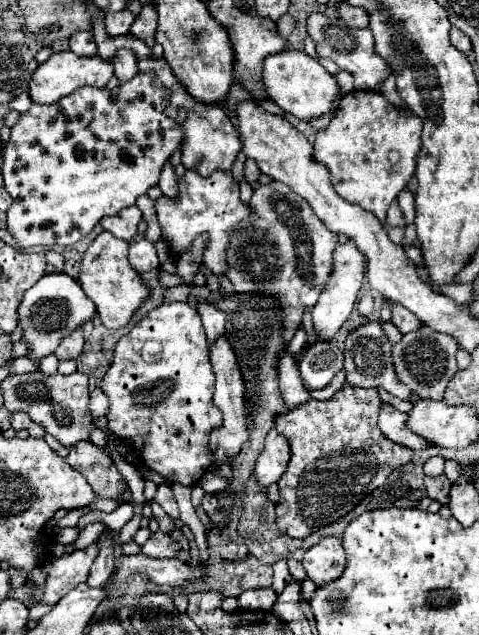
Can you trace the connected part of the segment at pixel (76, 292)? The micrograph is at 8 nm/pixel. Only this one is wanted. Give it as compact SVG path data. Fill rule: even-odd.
M45 274L35 286L31 286L19 308L17 308L17 316L19 316L19 328L23 330L23 342L29 346L27 356L39 366L39 362L53 354L57 350L57 344L69 336L71 332L79 330L85 322L89 322L95 316L97 308L95 304L85 296L81 284L77 280L73 280L69 274Z

